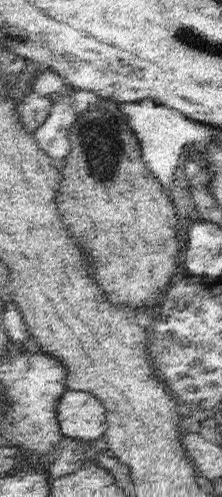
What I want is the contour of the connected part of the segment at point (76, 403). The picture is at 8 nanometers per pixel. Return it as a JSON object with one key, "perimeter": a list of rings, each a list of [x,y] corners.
{"perimeter":[[[68,391],[59,407],[59,417],[66,437],[94,441],[108,431],[108,410],[94,393]]]}

